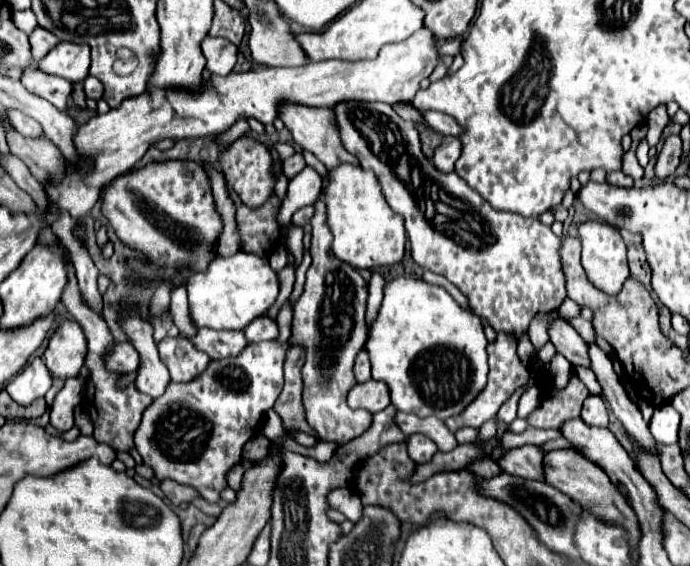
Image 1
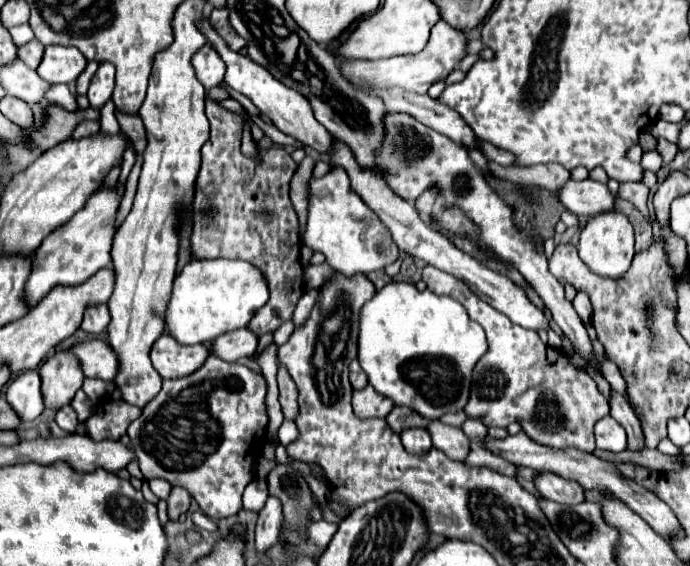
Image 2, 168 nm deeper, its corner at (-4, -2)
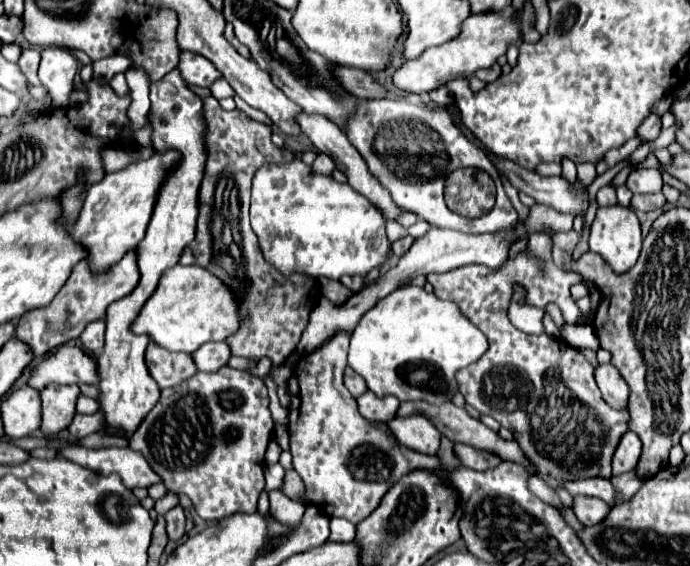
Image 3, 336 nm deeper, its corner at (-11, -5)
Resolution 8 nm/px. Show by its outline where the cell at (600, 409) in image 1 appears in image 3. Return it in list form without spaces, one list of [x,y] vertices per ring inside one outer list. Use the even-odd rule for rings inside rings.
[[[626,431],[612,457],[612,475],[632,471],[640,457],[640,439],[634,431]]]

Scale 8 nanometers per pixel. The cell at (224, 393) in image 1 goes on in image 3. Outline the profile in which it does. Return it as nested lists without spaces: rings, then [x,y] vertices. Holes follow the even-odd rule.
[[[228,365],[216,373],[198,371],[192,379],[176,387],[162,389],[156,407],[132,433],[130,449],[144,455],[148,465],[160,475],[166,489],[188,495],[194,503],[194,511],[204,521],[220,521],[236,513],[254,513],[258,495],[264,489],[264,451],[274,429],[268,401],[264,379],[248,371],[232,369]]]

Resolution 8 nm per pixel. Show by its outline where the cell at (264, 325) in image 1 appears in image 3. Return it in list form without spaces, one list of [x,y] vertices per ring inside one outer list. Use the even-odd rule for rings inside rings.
[[[212,341],[204,343],[204,347],[200,347],[200,351],[194,351],[192,357],[196,359],[198,371],[218,371],[232,357],[232,349],[226,341]]]

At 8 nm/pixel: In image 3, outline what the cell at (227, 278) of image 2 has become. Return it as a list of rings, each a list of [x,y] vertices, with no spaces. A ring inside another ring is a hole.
[[[176,265],[162,275],[156,291],[132,323],[132,331],[148,335],[168,351],[194,353],[208,341],[228,339],[240,329],[240,323],[240,301],[222,279],[198,265]]]

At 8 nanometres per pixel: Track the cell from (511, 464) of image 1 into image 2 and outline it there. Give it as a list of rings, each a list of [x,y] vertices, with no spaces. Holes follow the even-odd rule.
[[[551,472],[539,474],[539,478],[535,480],[535,486],[545,498],[549,498],[557,504],[581,504],[581,502],[585,502],[585,492],[577,482],[563,480],[561,476],[555,476]]]

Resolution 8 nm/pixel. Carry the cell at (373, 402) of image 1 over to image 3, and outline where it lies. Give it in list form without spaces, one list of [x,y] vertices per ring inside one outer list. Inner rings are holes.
[[[366,391],[362,397],[358,397],[358,411],[368,421],[390,421],[390,419],[394,419],[398,405],[400,405],[400,401],[396,397],[380,399],[372,391]]]

